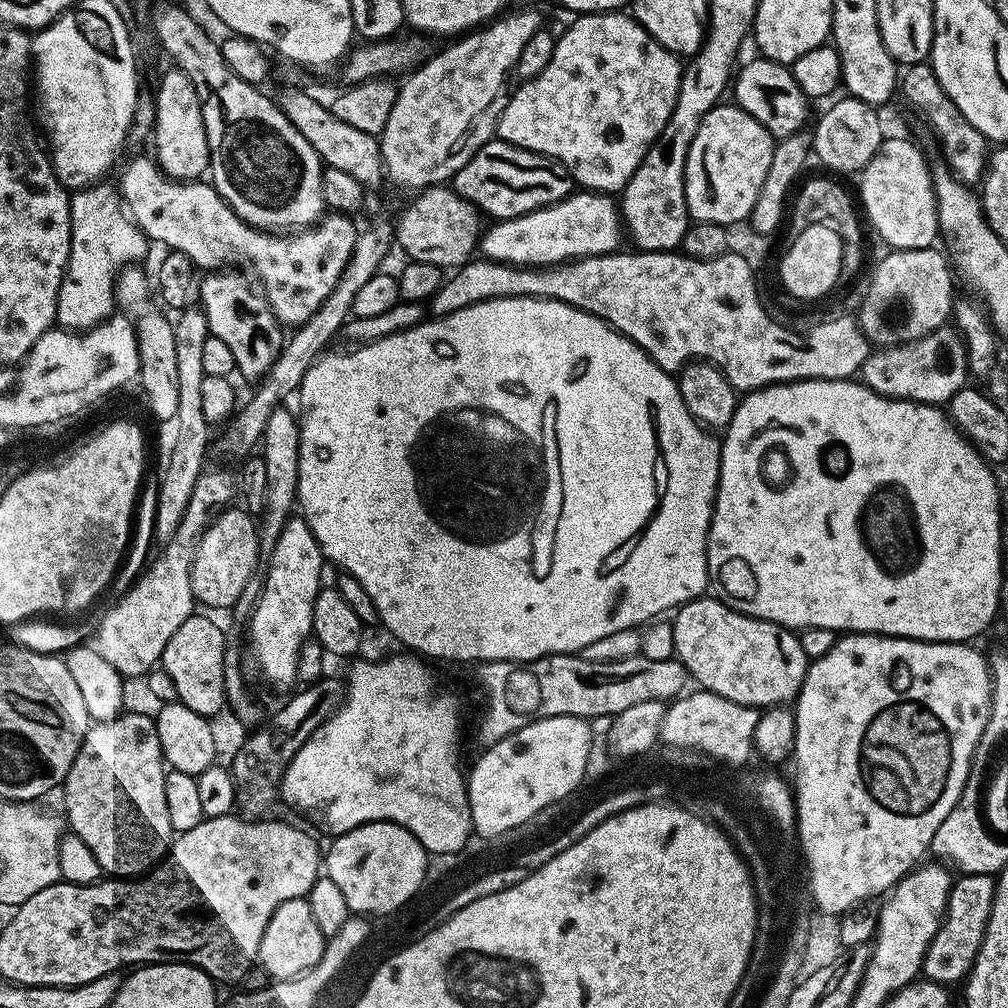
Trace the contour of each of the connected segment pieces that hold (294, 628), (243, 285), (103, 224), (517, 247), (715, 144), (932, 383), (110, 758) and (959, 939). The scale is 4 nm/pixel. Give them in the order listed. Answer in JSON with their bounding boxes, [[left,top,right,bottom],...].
[[246,514,326,688],[198,270,282,382],[55,182,150,330],[478,190,622,268],[684,102,773,226],[858,326,969,404],[62,710,174,878],[923,874,996,985]]

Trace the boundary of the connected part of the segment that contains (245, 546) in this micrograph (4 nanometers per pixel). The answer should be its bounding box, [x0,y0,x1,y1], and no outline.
[193,507,262,609]

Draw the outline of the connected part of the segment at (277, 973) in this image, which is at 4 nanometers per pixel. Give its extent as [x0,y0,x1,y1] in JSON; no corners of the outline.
[256,896,326,981]

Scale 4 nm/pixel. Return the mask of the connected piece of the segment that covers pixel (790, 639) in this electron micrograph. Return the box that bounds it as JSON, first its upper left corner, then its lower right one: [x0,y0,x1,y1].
[674,594,810,710]

